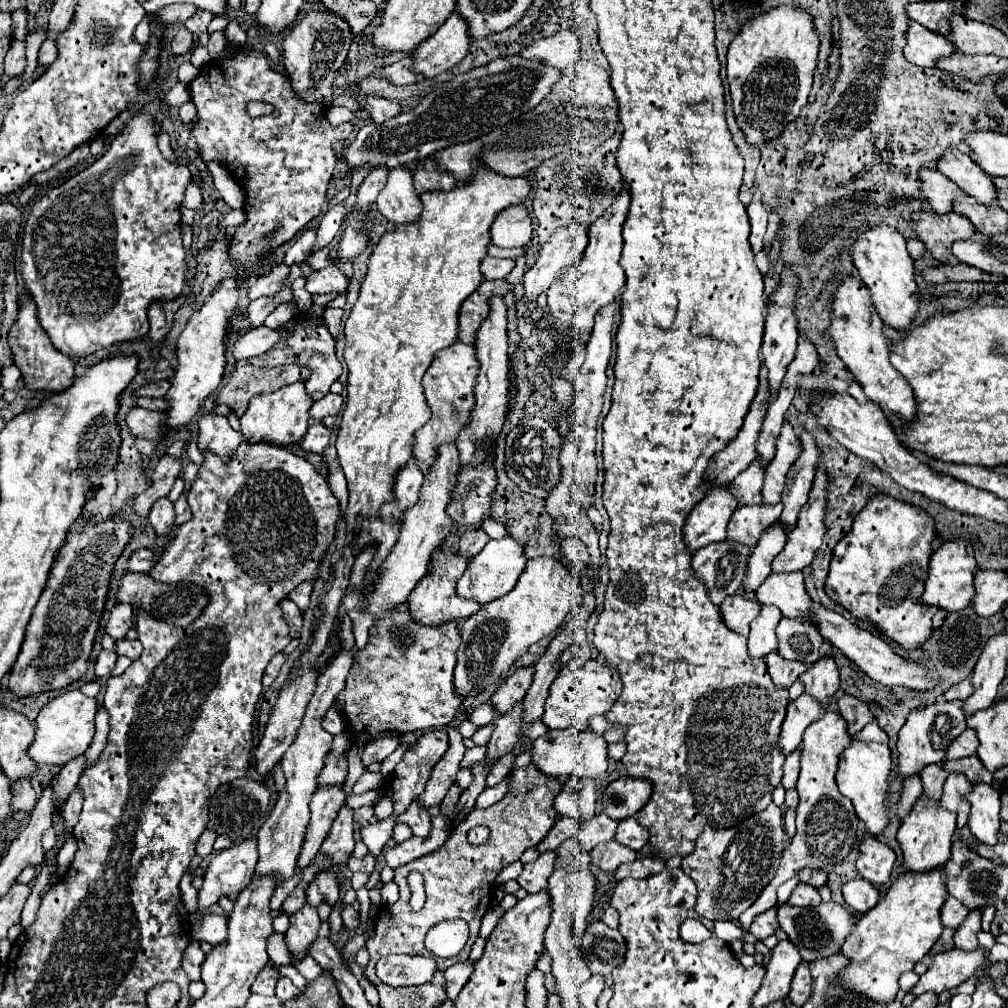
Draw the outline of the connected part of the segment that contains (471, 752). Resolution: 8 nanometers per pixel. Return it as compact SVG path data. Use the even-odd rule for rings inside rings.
M473 747L473 749L467 749L465 753L465 759L463 759L463 767L469 767L473 761L481 761L483 757L487 755L487 749L485 747Z

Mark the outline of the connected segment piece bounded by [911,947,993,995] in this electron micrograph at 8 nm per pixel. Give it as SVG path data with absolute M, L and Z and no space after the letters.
M951 949L935 955L933 965L921 975L919 983L911 989L913 995L921 995L927 991L943 993L955 989L969 977L973 977L981 969L991 969L993 961L989 959L987 949L977 949L975 953L967 953L961 949Z

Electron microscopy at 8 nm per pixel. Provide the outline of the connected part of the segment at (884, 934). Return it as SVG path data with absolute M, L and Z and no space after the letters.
M943 867L933 869L931 873L905 871L893 881L885 897L855 923L853 933L841 947L841 953L849 957L851 963L827 991L831 1005L843 991L855 991L881 1003L891 1003L895 999L899 991L899 975L911 971L943 933L941 907L947 897L947 883L943 877Z

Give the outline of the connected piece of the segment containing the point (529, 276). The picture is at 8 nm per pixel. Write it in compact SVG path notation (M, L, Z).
M579 225L579 227L559 227L559 229L555 229L555 233L551 235L551 239L541 245L535 265L523 277L525 301L527 303L529 301L535 301L539 297L539 293L547 291L551 287L551 283L561 275L561 271L565 267L569 267L571 263L575 263L583 255L583 249L585 247L587 247L587 227L585 225Z

